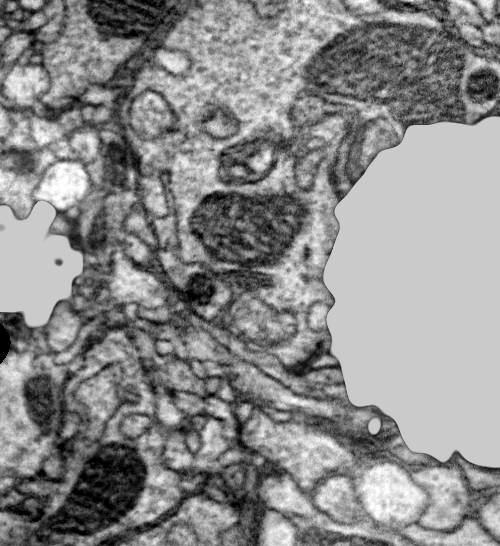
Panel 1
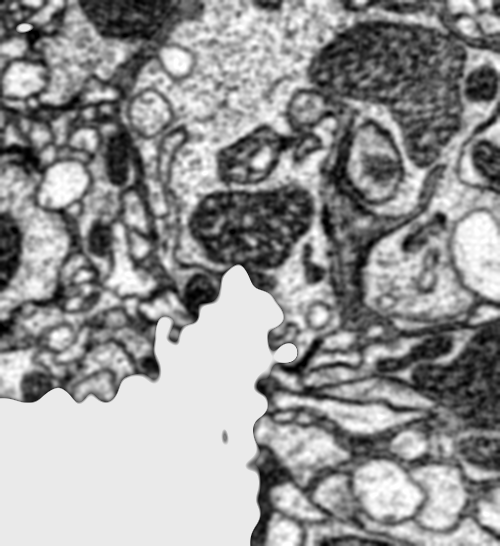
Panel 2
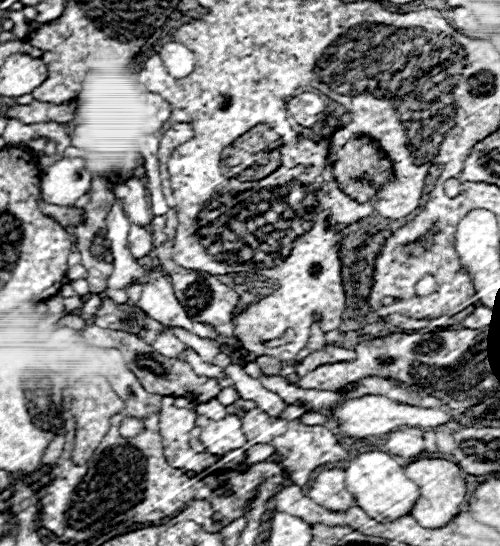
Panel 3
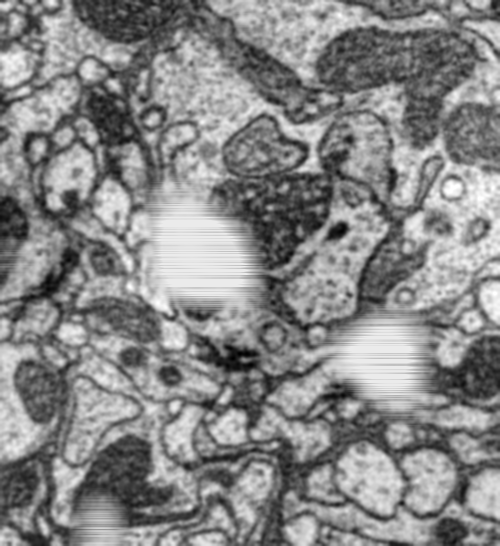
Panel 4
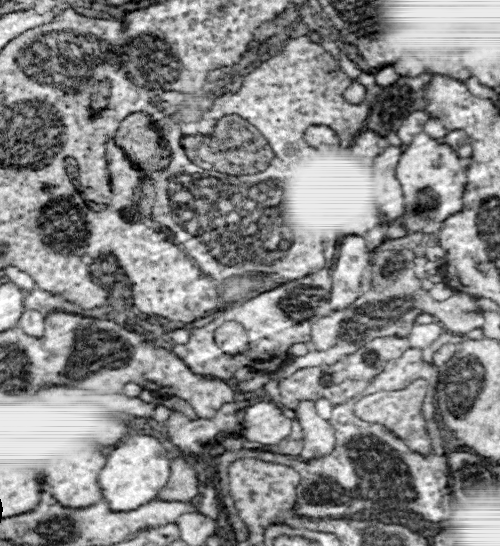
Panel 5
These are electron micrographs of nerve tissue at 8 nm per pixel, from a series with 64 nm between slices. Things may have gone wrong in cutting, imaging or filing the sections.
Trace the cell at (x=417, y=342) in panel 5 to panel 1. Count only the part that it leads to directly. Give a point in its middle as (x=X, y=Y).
(x=62, y=331)

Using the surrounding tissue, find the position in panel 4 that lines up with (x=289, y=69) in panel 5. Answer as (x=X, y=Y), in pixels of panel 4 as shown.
(x=210, y=69)

